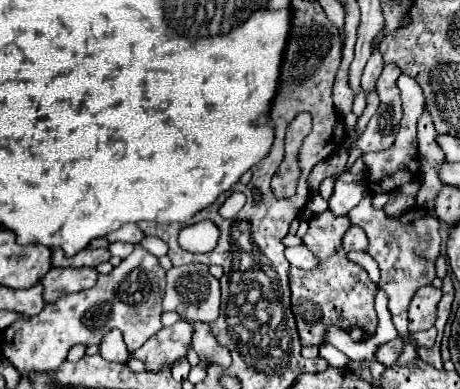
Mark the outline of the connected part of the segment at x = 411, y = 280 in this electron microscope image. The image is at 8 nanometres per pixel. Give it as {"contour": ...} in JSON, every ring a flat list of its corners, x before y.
{"contour":[[365,196,351,212,349,220,355,226,361,226,369,238,367,254,379,264,381,280,379,288,383,288,389,296,391,314,403,314,409,308,413,294,433,282,435,278,435,260,441,254,441,236,439,236,439,220,429,214,425,208,411,208,401,216,387,216,383,210,375,210,371,206,371,196]]}

